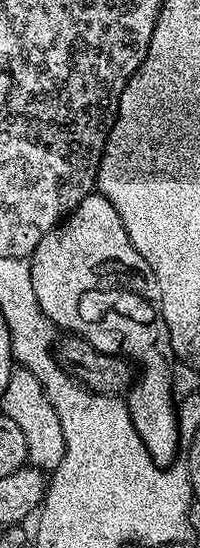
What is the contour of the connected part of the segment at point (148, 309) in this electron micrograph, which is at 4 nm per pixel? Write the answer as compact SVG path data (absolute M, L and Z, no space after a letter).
M86 195L71 214L60 220L56 227L52 227L43 237L43 241L39 241L29 259L29 268L31 286L35 288L39 309L43 309L47 317L51 317L54 327L71 335L79 335L95 345L95 349L108 355L119 355L139 368L133 385L127 392L135 431L139 433L147 453L151 453L151 461L155 461L155 465L167 467L178 462L177 450L182 450L183 444L177 424L178 404L175 399L173 403L175 356L171 349L171 333L167 333L167 321L163 321L159 306L161 298L155 277L147 261L139 257L135 245L131 245L127 229L123 229L123 221L119 221L119 213L115 213L115 205L111 205L111 201L107 201L107 197L102 195Z

